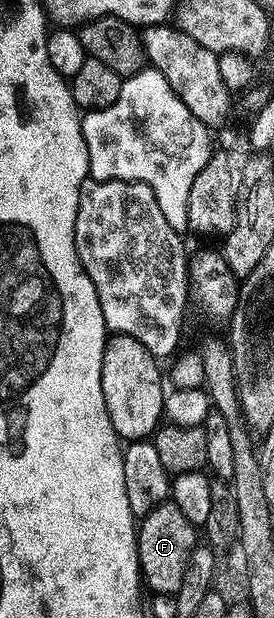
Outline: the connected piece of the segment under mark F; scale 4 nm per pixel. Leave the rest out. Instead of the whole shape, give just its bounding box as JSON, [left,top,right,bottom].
[136,501,198,595]

